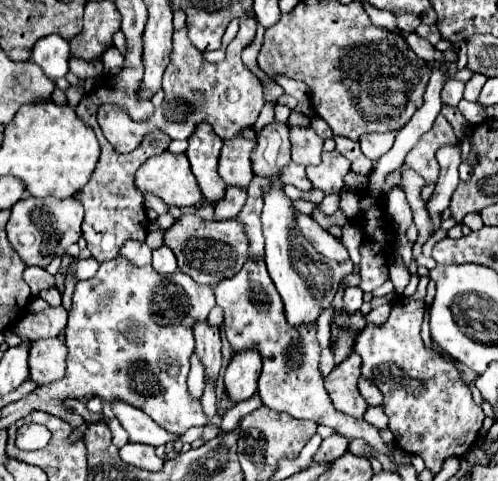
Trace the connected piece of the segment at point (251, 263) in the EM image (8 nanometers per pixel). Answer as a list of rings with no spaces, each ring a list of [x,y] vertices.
[[[248,260],[242,270],[222,280],[214,288],[216,304],[224,310],[226,338],[232,344],[234,352],[244,352],[246,348],[256,348],[262,356],[262,374],[260,374],[260,398],[266,408],[286,412],[292,418],[308,418],[318,424],[334,428],[338,434],[352,438],[364,438],[378,452],[392,454],[382,442],[378,428],[370,426],[364,420],[354,420],[342,412],[336,412],[332,400],[324,388],[324,376],[320,372],[320,342],[316,338],[318,324],[312,328],[292,328],[284,320],[284,304],[276,292],[264,260]]]

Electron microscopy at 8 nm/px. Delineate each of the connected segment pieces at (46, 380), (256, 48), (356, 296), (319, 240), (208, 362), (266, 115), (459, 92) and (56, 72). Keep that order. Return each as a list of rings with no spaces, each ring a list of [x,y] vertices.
[[[58,338],[32,342],[30,348],[30,380],[36,386],[46,386],[64,378],[66,372],[66,346]]]
[[[258,24],[253,42],[242,51],[242,61],[246,67],[254,73],[263,83],[270,83],[271,79],[258,67],[257,56],[261,49],[265,28]]]
[[[346,288],[344,292],[344,312],[346,316],[350,316],[352,312],[360,310],[362,306],[362,290],[360,288]]]
[[[296,210],[296,222],[298,222],[302,234],[310,240],[310,244],[312,244],[322,256],[332,258],[332,260],[336,260],[336,262],[344,262],[344,260],[350,258],[350,254],[348,254],[346,246],[342,244],[342,240],[340,240],[340,238],[334,238],[334,236],[332,236],[328,230],[324,230],[316,220],[312,220],[310,216],[300,214],[300,212]]]
[[[196,320],[192,326],[194,330],[194,340],[196,340],[196,354],[200,356],[204,370],[208,376],[216,378],[220,372],[220,332],[208,324],[208,320]]]
[[[265,102],[257,121],[254,125],[255,133],[258,134],[262,128],[274,121],[274,105],[269,102]]]
[[[450,79],[444,84],[442,92],[442,102],[450,106],[458,106],[458,102],[463,99],[465,83],[457,79]]]
[[[44,36],[44,40],[36,42],[32,50],[32,60],[44,70],[44,74],[52,80],[64,78],[68,72],[68,56],[70,48],[62,36]]]

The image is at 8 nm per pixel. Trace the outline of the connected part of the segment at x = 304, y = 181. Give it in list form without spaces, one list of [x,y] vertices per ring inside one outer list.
[[[290,162],[290,164],[284,168],[282,178],[284,178],[284,180],[282,180],[284,184],[292,184],[292,186],[296,186],[296,188],[302,190],[302,192],[312,192],[312,184],[310,184],[310,180],[308,180],[308,176],[306,176],[304,166],[298,166],[298,164]]]

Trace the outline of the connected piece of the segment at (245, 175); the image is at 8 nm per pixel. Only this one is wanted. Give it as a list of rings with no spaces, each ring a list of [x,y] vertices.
[[[244,138],[224,140],[218,174],[228,186],[248,188],[248,184],[252,182],[254,174],[252,174],[252,164],[250,164],[250,152],[254,144],[256,140],[244,140]]]

